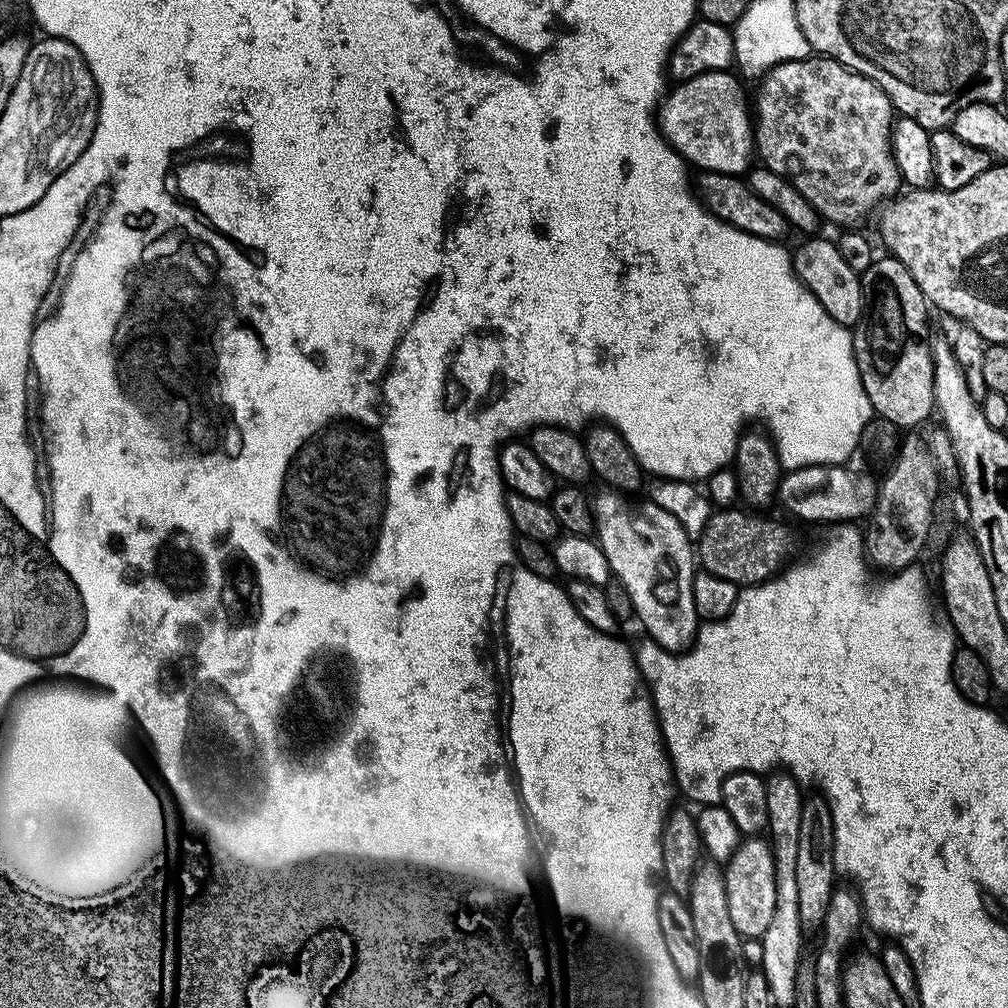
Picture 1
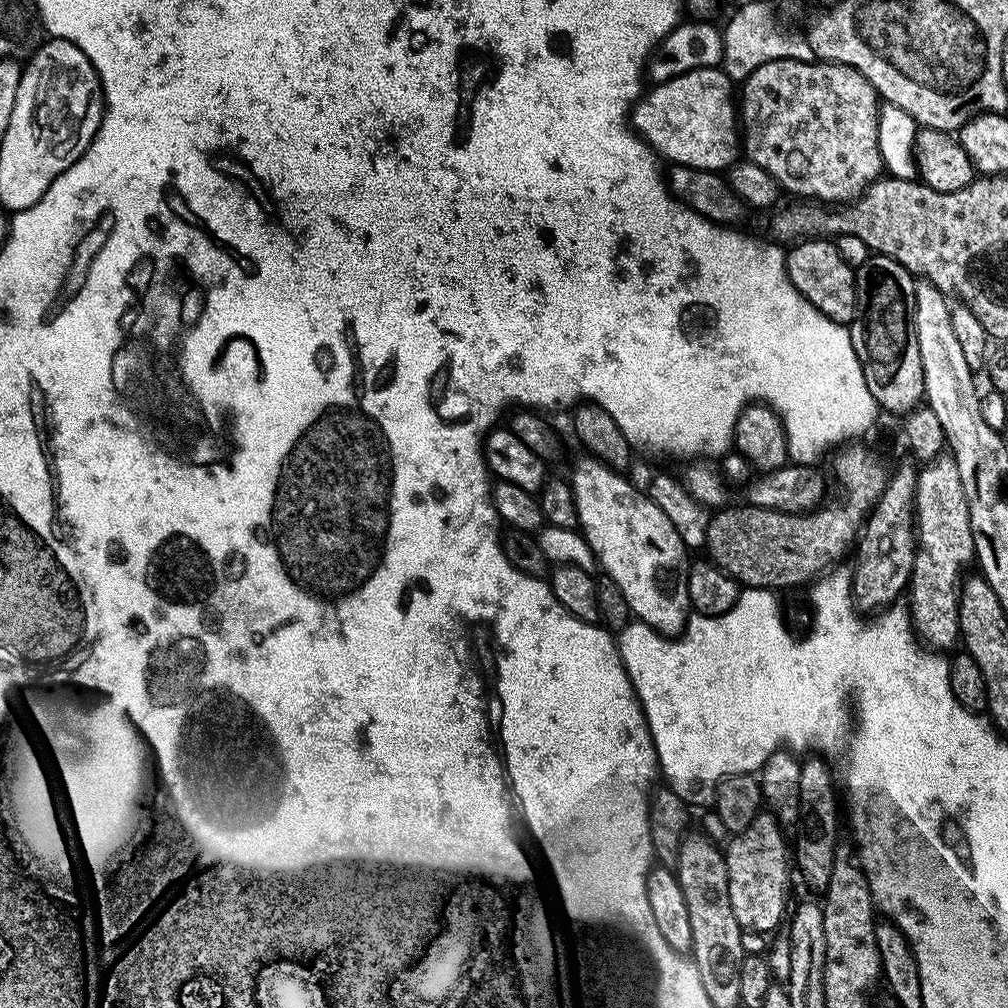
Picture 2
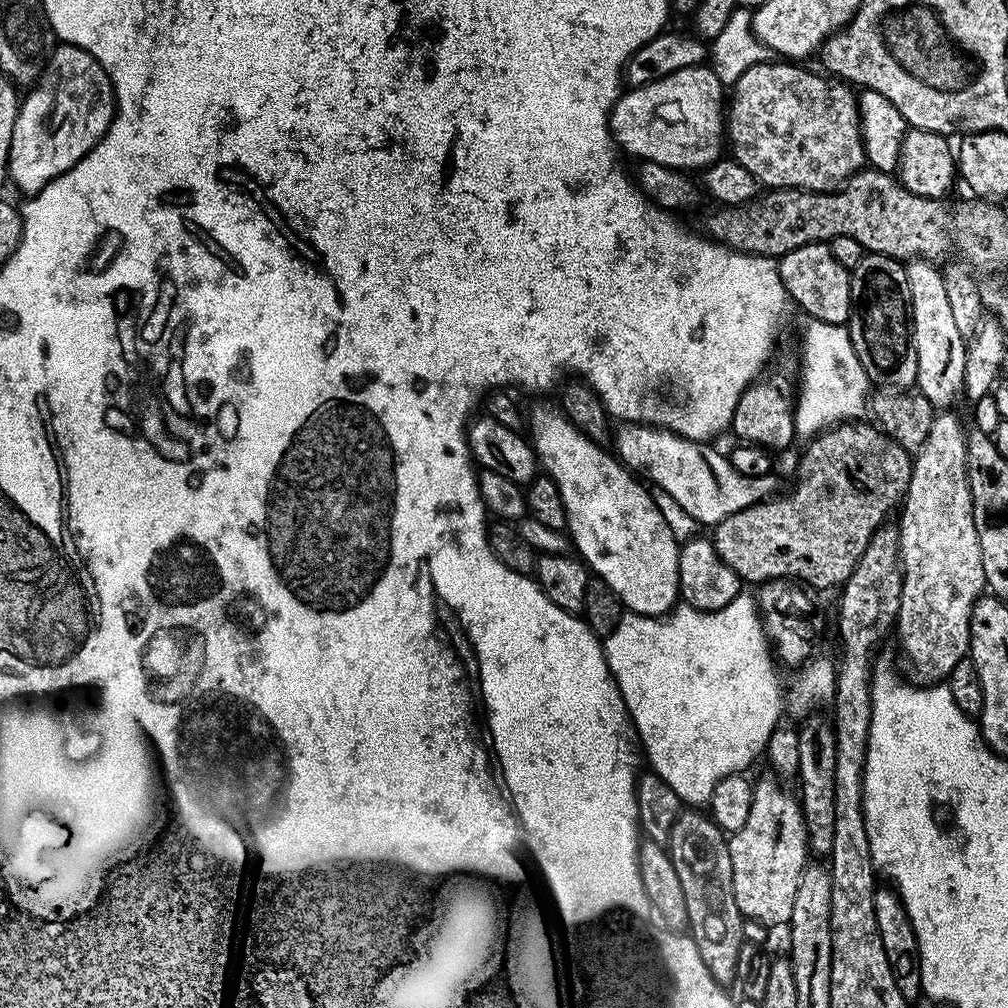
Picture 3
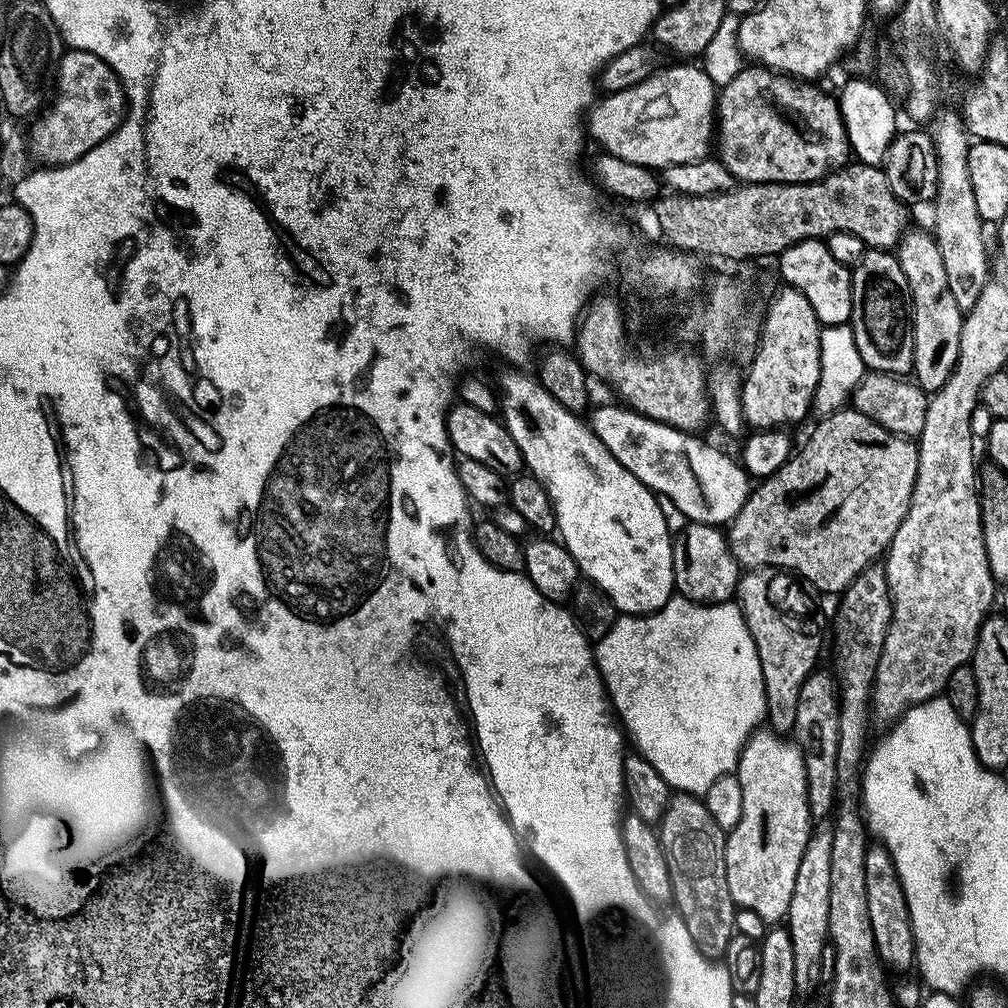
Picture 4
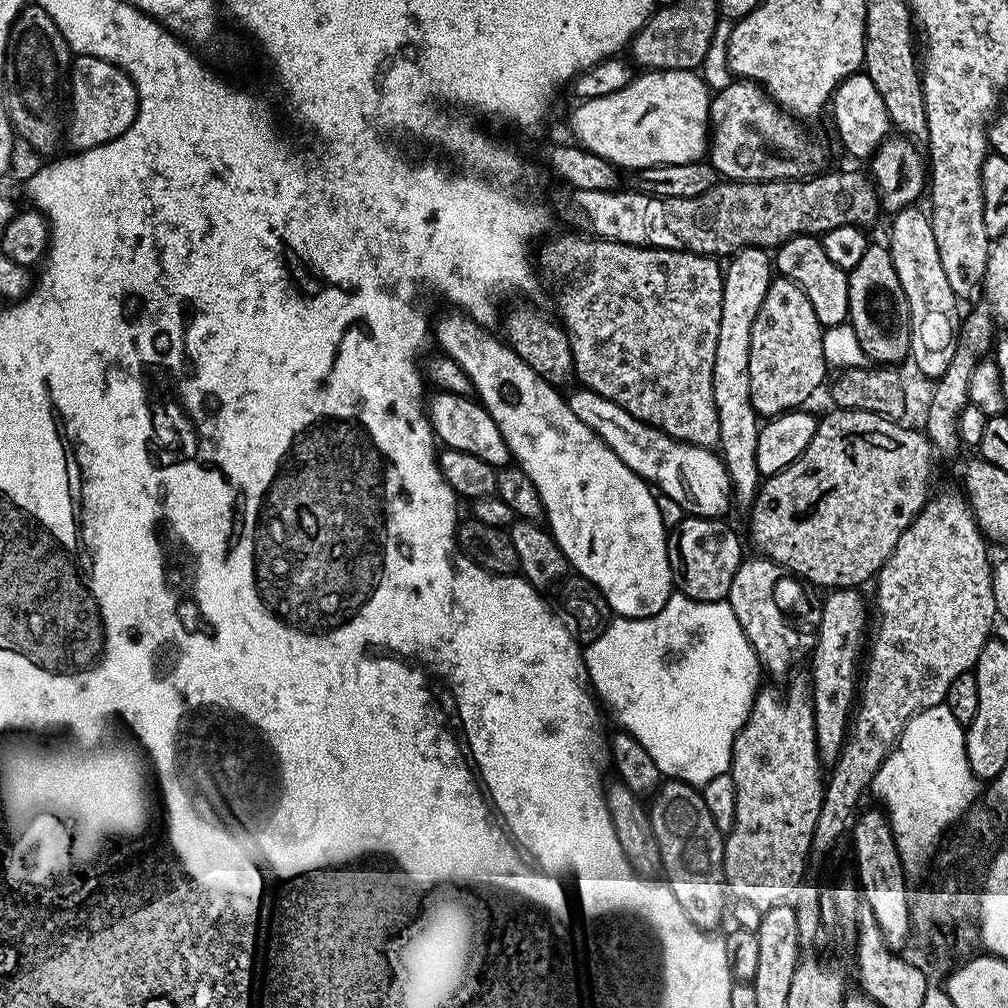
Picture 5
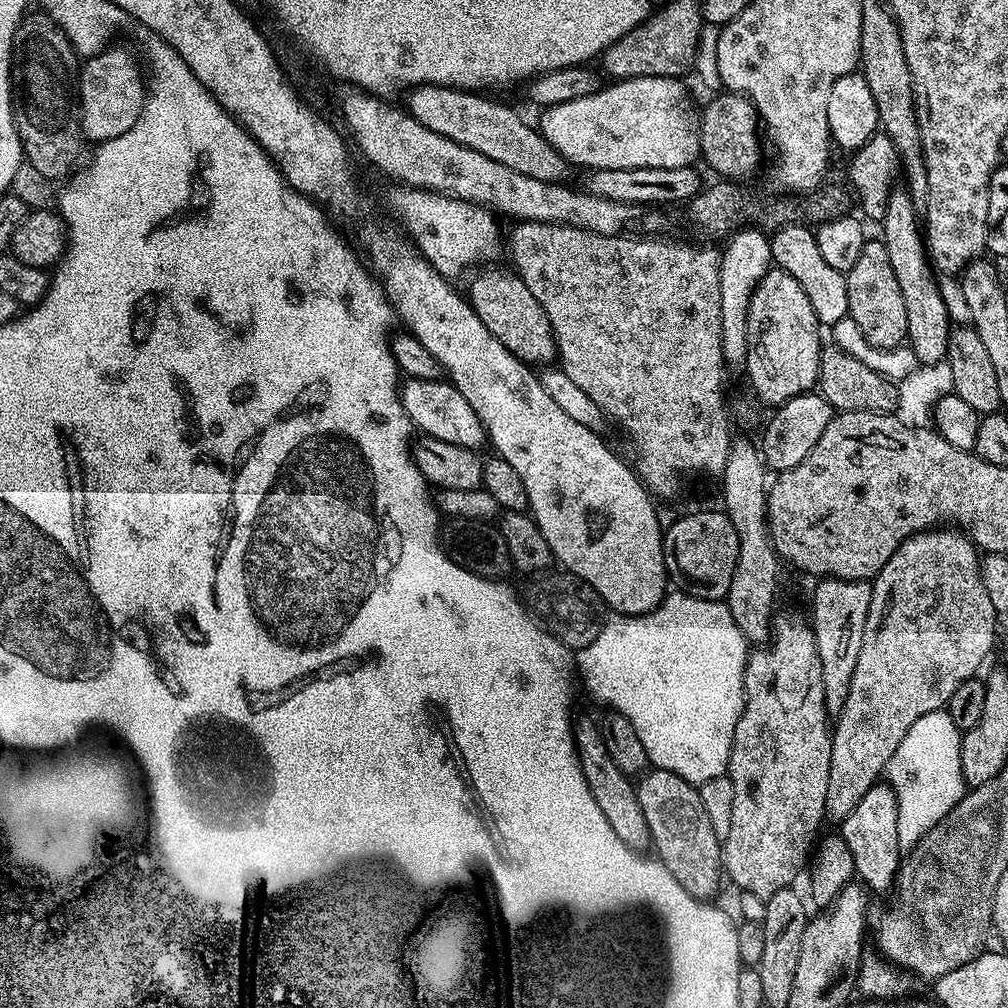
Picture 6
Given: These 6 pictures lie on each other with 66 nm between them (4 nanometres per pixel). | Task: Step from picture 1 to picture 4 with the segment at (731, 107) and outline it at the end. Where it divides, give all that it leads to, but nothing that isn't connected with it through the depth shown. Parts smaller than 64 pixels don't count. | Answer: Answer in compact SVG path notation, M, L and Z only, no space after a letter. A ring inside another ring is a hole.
M676 62L673 68L668 66L661 67L660 71L655 72L650 78L646 78L646 82L638 82L638 86L630 86L630 90L622 90L621 92L609 92L603 98L597 99L593 103L590 111L586 116L586 132L589 137L592 136L601 144L603 151L619 159L625 159L626 162L638 163L642 167L653 170L663 170L669 168L672 164L681 164L682 162L694 162L700 160L703 156L709 155L711 146L714 144L714 125L718 120L718 89L716 85L710 82L710 78L703 70L703 67L696 68L692 62Z

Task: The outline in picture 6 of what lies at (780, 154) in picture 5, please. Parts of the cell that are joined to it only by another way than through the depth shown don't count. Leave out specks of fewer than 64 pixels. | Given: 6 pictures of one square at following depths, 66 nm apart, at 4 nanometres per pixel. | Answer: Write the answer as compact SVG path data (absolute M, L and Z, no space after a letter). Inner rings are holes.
M721 91L699 113L700 156L720 178L748 176L760 164L760 140L762 144L762 121L747 96L738 92Z

